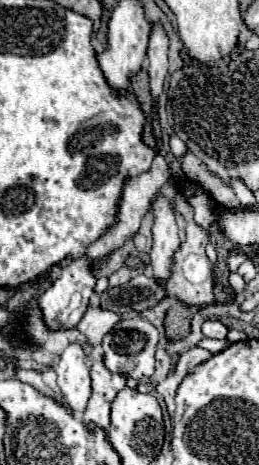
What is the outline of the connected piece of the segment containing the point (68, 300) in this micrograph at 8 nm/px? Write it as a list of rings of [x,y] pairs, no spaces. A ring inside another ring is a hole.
[[[80,256],[76,260],[70,260],[70,264],[66,264],[66,268],[62,268],[60,278],[54,280],[54,284],[44,294],[38,296],[36,306],[40,308],[42,320],[50,330],[76,328],[76,324],[82,320],[86,308],[90,306],[90,296],[94,294],[94,286],[96,286],[98,294],[102,294],[108,288],[108,278],[106,276],[98,278],[98,284],[96,284],[96,274],[94,274],[92,266],[94,266],[94,262],[88,256]]]

